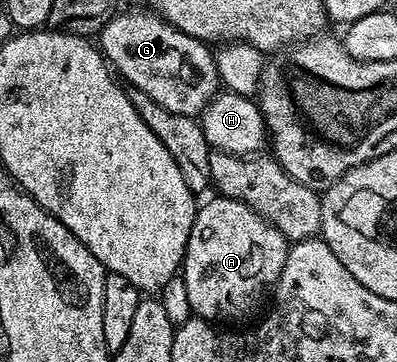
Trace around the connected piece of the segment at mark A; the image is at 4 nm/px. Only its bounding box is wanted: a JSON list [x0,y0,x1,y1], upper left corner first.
[181,195,289,322]

